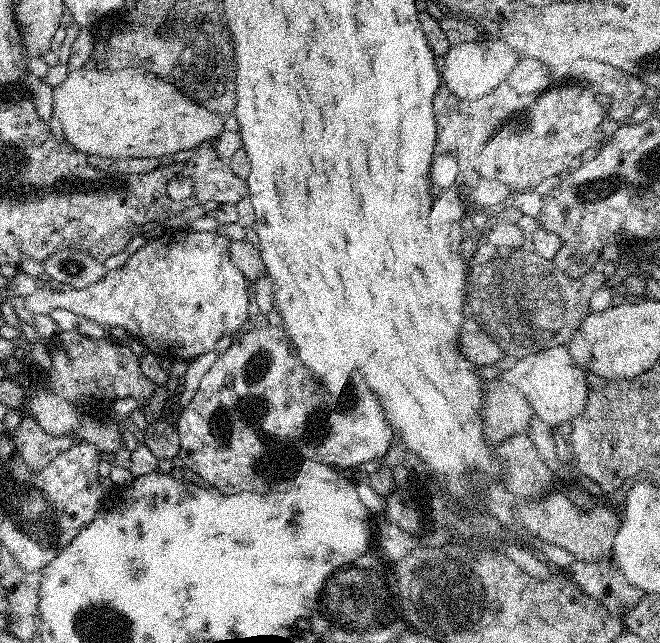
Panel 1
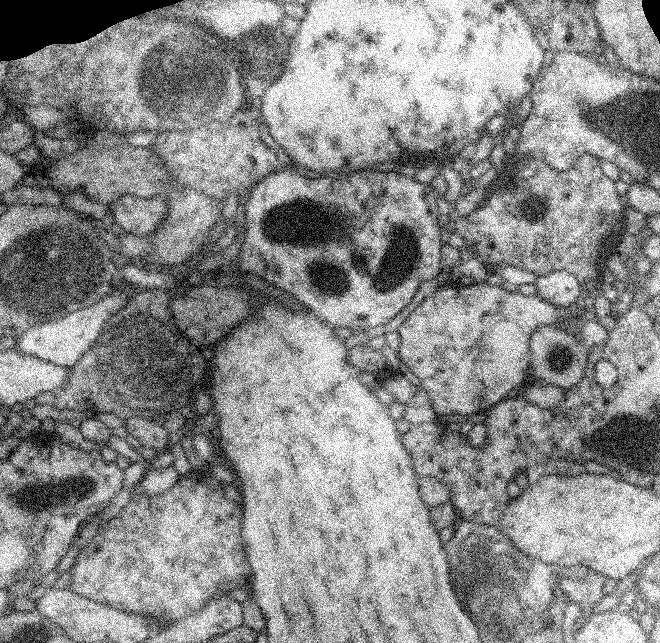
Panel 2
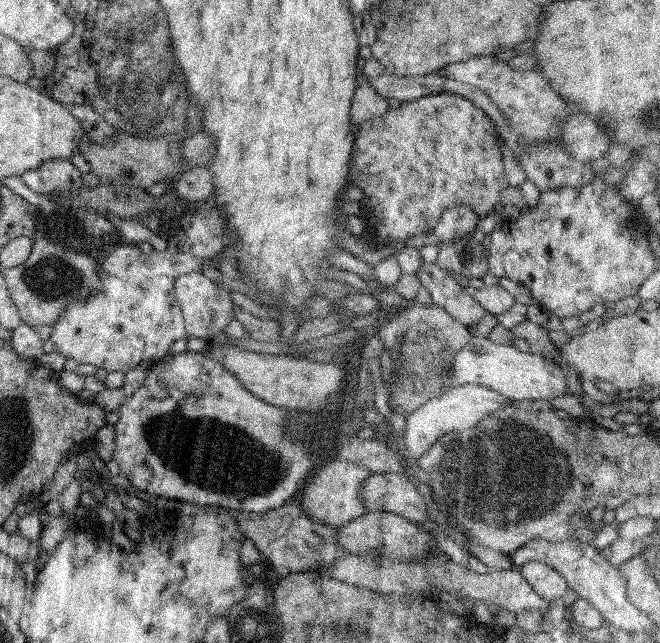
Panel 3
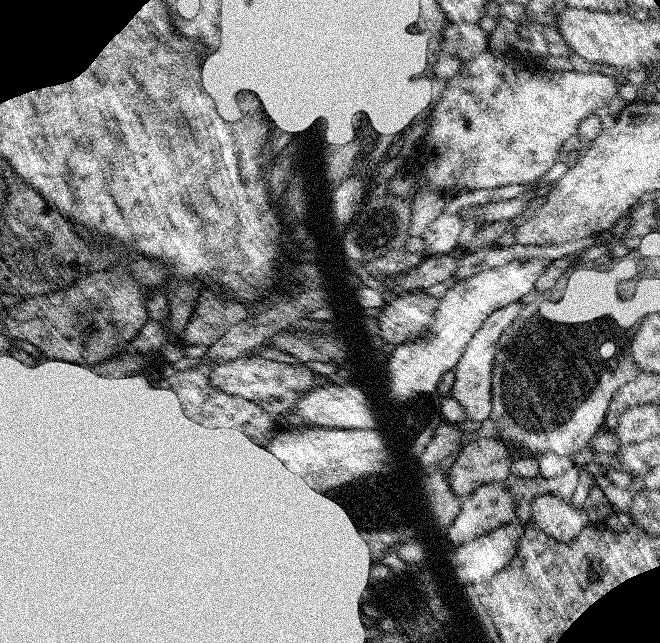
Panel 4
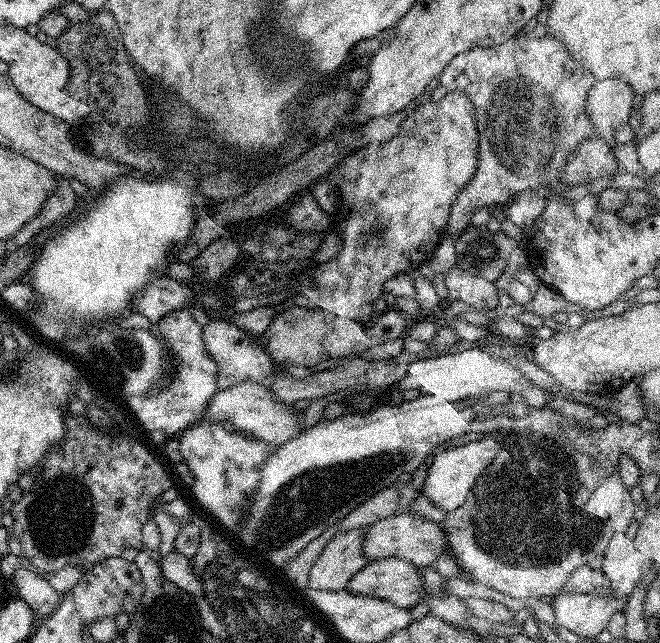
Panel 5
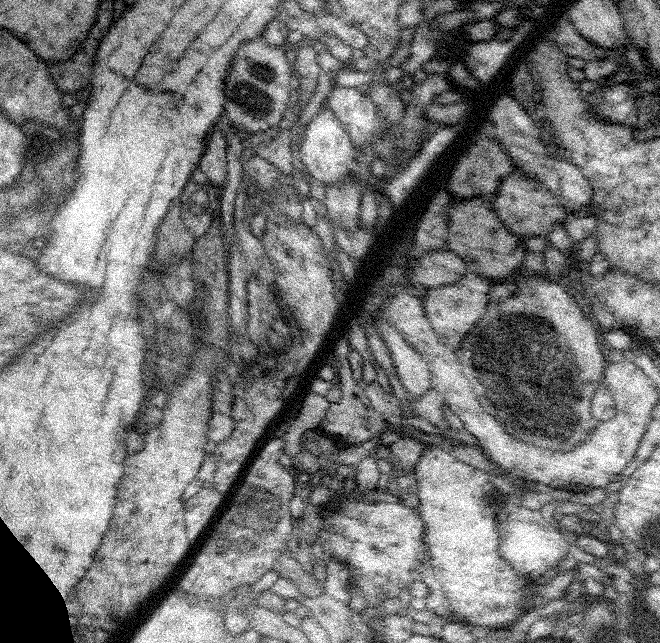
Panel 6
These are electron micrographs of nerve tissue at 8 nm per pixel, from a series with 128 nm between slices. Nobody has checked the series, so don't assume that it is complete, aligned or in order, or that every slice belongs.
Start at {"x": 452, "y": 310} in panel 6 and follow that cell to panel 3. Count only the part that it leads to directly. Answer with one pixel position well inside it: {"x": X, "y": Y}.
{"x": 466, "y": 406}

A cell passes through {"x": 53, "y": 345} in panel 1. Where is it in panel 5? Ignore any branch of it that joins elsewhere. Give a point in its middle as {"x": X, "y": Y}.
{"x": 89, "y": 502}

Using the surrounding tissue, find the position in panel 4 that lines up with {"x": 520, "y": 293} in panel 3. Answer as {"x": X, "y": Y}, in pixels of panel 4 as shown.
{"x": 465, "y": 206}

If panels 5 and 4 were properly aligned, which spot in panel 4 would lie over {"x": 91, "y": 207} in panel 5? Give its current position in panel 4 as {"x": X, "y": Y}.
{"x": 32, "y": 349}

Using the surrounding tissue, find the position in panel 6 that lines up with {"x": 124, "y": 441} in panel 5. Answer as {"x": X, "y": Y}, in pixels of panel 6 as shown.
{"x": 331, "y": 11}

